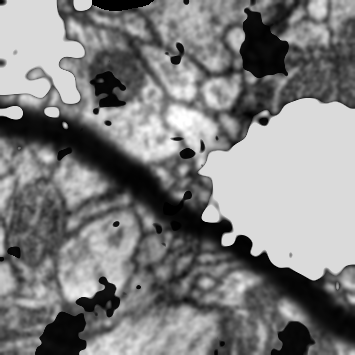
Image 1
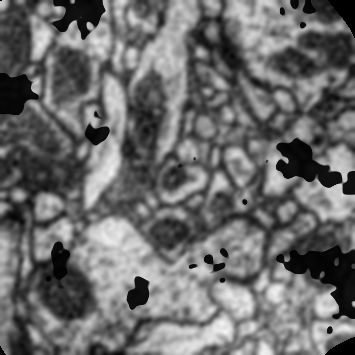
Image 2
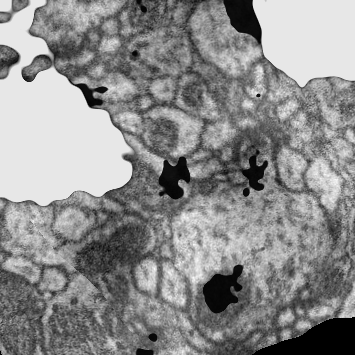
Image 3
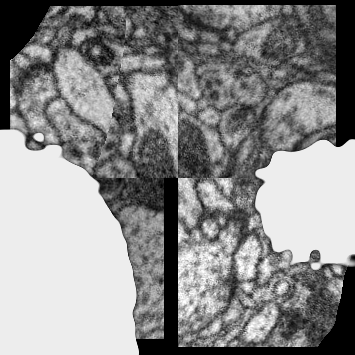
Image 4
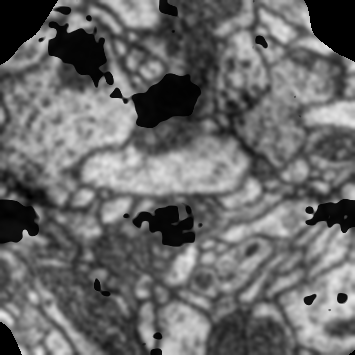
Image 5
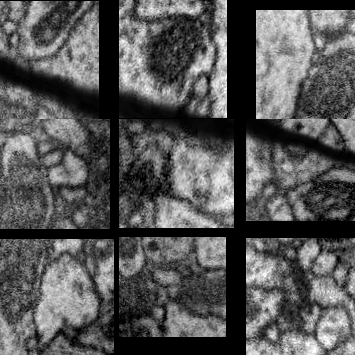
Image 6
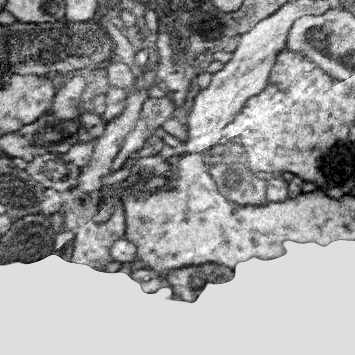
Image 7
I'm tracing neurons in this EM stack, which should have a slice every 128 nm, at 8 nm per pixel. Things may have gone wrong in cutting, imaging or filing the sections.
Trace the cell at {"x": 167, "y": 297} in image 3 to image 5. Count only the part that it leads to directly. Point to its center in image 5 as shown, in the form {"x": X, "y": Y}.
{"x": 132, "y": 59}

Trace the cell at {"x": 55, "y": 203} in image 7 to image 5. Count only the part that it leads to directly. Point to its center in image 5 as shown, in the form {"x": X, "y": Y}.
{"x": 289, "y": 265}

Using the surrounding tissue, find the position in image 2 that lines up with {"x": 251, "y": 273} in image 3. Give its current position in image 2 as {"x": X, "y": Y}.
{"x": 86, "y": 308}

